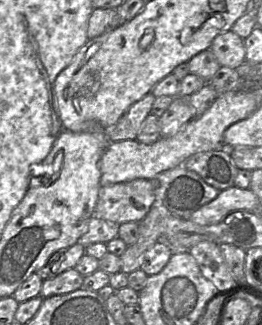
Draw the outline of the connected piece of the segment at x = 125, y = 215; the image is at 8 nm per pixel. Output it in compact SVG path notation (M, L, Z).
M135 179L100 188L95 215L120 225L142 221L155 203L154 181Z

